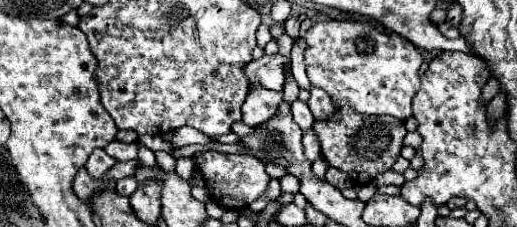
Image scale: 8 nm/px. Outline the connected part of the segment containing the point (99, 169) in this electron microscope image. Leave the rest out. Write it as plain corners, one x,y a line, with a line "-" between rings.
96,149
96,151
88,157
88,161
86,161
86,169
88,169
90,177
100,179
114,163
116,163
116,161
114,161
112,157
108,157
108,155
104,153
104,149

